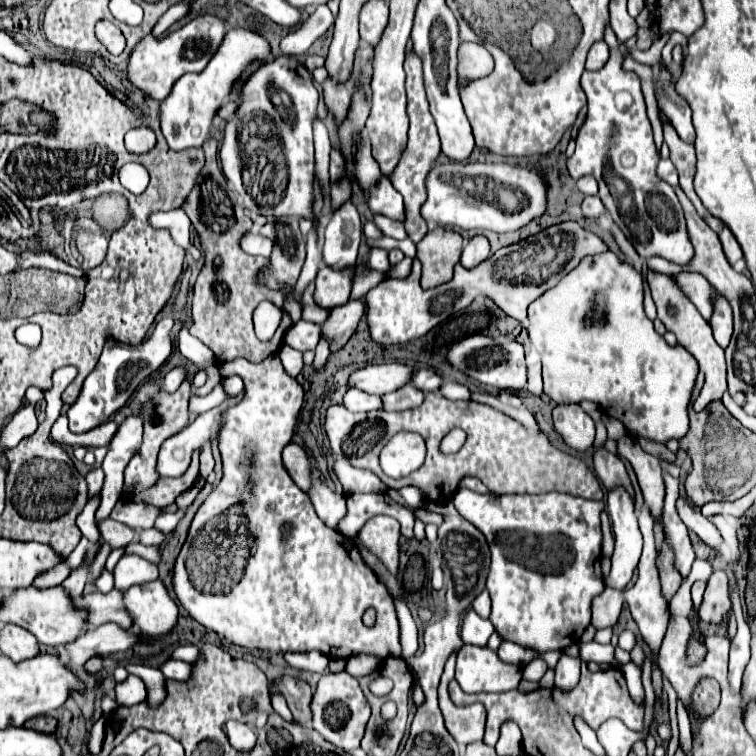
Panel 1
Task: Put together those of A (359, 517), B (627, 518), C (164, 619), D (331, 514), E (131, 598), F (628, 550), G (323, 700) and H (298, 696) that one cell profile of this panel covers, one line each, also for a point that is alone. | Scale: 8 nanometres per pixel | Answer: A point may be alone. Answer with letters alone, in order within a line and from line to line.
A
B F
C E
D
G
H

